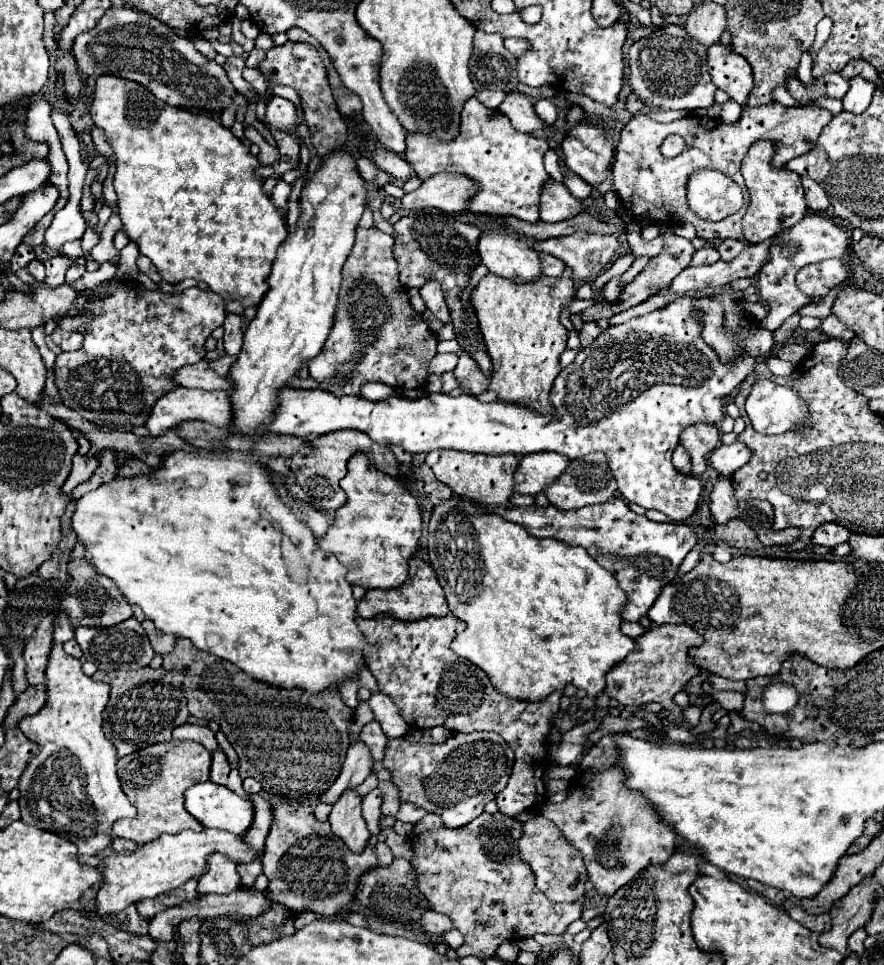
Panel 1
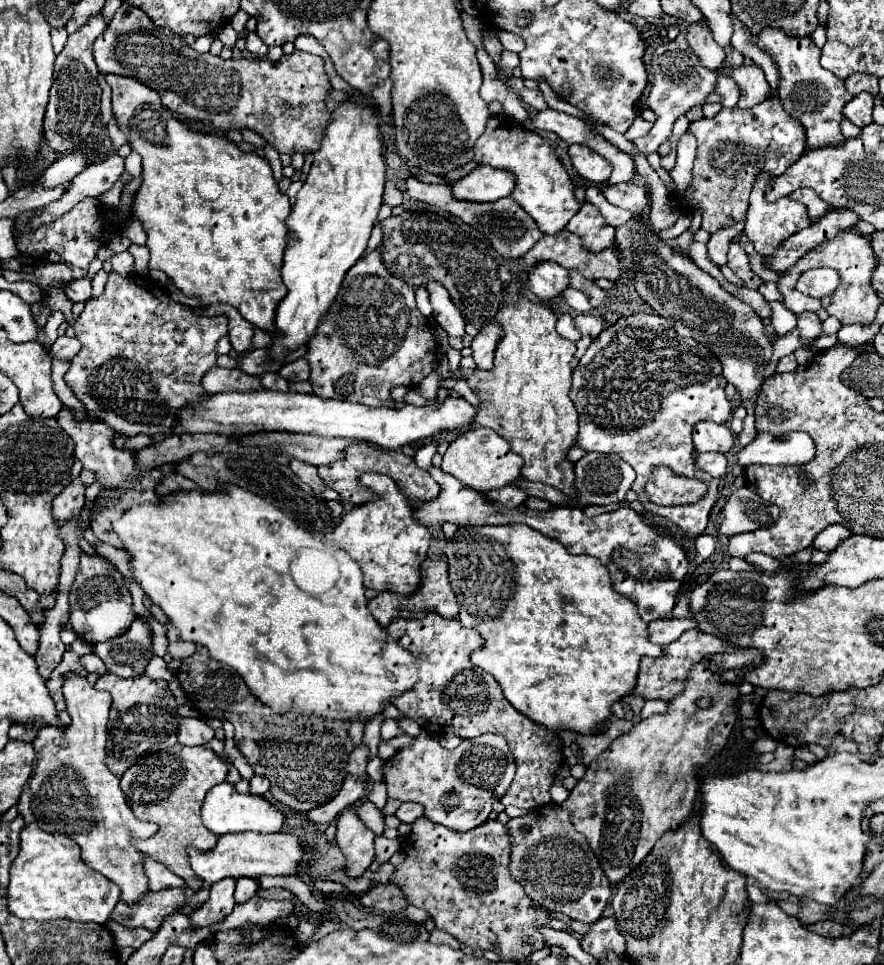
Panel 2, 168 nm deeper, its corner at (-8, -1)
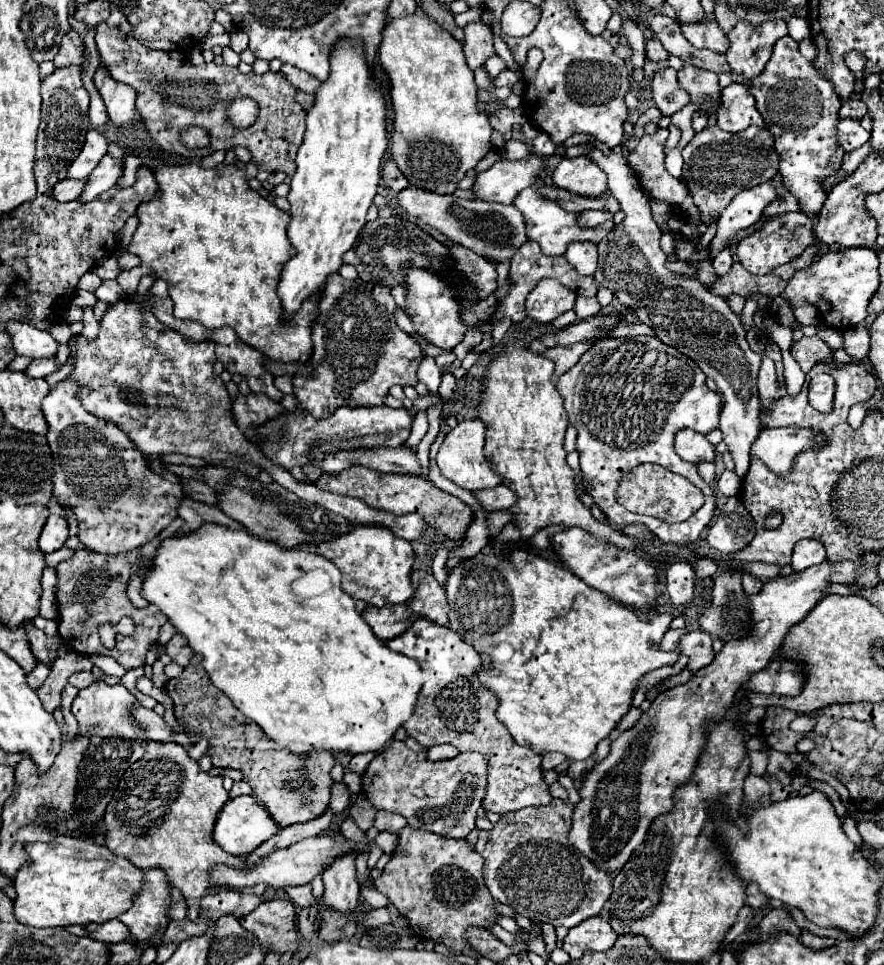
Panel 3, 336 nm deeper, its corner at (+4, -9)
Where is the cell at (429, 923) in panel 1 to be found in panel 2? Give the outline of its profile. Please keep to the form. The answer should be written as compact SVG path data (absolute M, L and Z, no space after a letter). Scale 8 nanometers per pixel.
M409 905L409 907L405 909L405 915L407 915L411 921L415 921L415 923L425 923L425 921L429 919L429 913L427 913L425 909L419 909L419 907L413 907L413 905Z

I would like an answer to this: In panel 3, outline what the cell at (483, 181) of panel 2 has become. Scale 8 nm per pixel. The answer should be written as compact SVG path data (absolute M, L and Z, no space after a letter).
M529 155L521 161L501 159L487 171L477 175L473 185L475 199L495 201L495 203L511 203L513 197L533 185L545 171L545 163L537 155Z

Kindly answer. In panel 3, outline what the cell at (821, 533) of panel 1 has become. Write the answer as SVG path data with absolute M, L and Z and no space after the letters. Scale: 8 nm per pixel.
M803 539L803 541L799 541L799 543L795 545L791 567L793 567L793 571L803 571L803 569L807 569L807 567L813 567L813 565L823 563L823 559L827 559L825 547L819 545L819 541Z

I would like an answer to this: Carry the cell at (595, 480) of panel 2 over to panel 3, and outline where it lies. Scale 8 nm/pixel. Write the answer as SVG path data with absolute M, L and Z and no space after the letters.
M497 485L491 489L479 489L479 493L475 493L475 497L479 497L479 501L483 501L483 507L489 509L489 513L509 509L517 501L515 493L511 493L511 489L507 489L505 485Z

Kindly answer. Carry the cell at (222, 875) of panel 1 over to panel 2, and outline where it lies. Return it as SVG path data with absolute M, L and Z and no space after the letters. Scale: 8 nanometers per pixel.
M225 877L219 883L213 883L209 889L207 901L201 903L199 907L195 907L195 911L191 913L193 927L209 927L209 925L221 921L225 915L229 915L235 905L233 891L235 891L233 877Z

